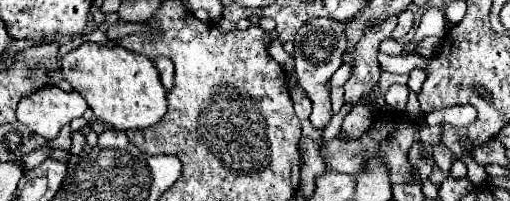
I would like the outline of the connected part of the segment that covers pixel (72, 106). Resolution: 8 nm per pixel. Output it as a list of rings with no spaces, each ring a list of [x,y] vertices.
[[[45,85],[19,101],[17,119],[23,125],[27,125],[33,133],[37,133],[45,139],[55,139],[63,125],[69,125],[71,119],[75,119],[75,117],[83,117],[83,113],[87,109],[89,109],[89,105],[83,101],[83,97],[77,91],[63,91],[57,85]]]

